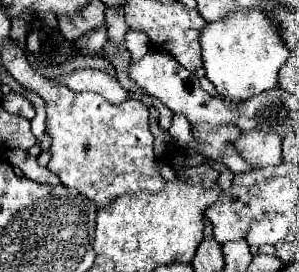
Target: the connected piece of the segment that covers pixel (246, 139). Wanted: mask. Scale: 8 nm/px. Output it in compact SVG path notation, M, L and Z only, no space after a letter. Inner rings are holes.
M248 131L240 135L234 147L246 161L250 161L254 169L282 163L282 139L278 135L264 131Z

